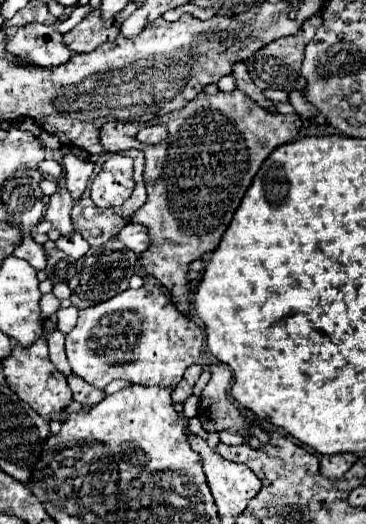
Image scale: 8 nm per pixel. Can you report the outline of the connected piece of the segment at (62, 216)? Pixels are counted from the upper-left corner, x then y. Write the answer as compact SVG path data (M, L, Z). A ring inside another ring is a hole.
M62 177L58 181L58 185L60 185L60 189L50 197L50 203L48 203L44 219L50 221L66 237L66 235L76 233L76 229L72 227L72 219L70 219L70 207L74 205L74 199L70 197L68 189L64 187Z

